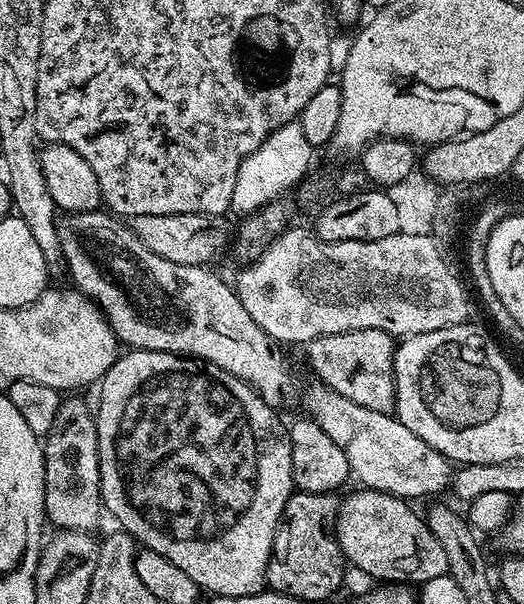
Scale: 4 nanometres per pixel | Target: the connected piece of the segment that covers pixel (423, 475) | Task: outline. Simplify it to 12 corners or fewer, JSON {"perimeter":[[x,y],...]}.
{"perimeter":[[326,385],[306,409],[348,455],[359,486],[415,499],[451,462],[397,416]]}

